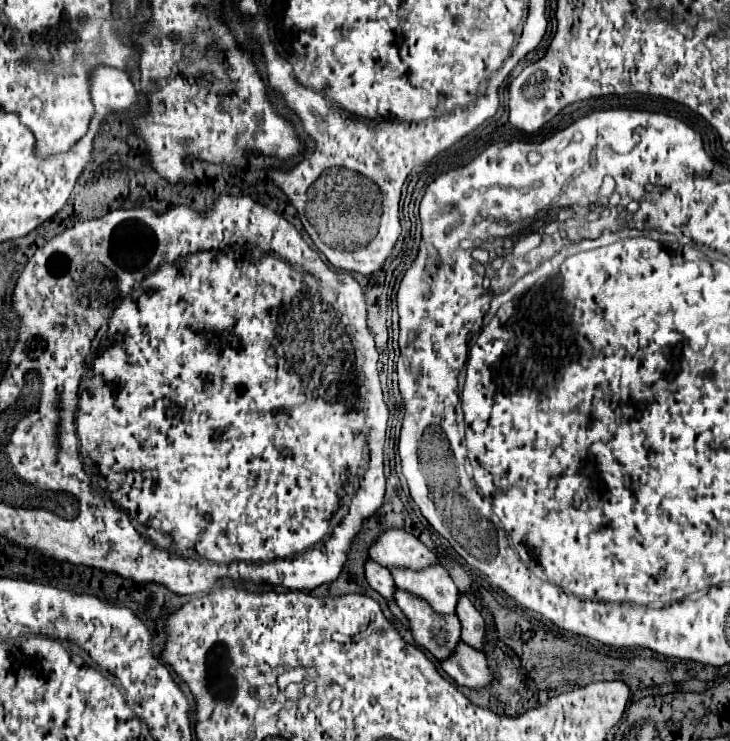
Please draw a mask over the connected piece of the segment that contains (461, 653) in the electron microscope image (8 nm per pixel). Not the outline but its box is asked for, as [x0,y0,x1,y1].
[440,641,492,687]

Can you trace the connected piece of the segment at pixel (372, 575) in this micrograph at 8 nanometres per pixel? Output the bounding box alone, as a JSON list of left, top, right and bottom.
[364,559,394,599]

